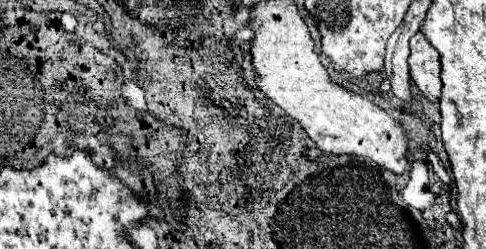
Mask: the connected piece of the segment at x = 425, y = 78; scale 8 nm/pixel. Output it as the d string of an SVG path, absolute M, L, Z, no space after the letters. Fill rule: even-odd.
M423 34L411 38L411 56L409 56L409 74L413 84L427 100L441 98L441 64L439 52L425 40Z

